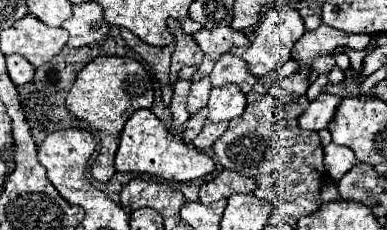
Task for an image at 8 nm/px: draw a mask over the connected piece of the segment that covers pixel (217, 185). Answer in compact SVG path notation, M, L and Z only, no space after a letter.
M221 171L217 179L201 185L199 189L199 203L209 205L219 199L229 199L229 195L235 193L253 193L257 189L257 183L253 177L235 175L233 171Z

